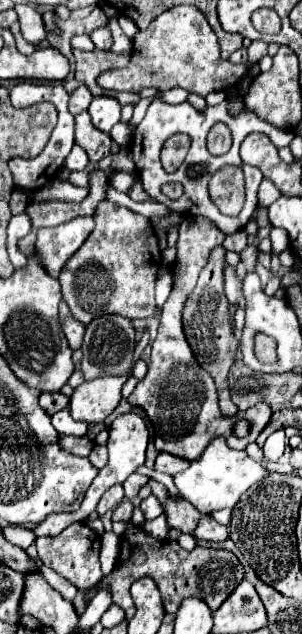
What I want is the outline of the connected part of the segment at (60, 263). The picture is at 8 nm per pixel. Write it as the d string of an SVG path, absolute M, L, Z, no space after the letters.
M79 217L53 229L39 229L35 251L51 277L58 278L65 263L85 243L93 229L93 217Z

